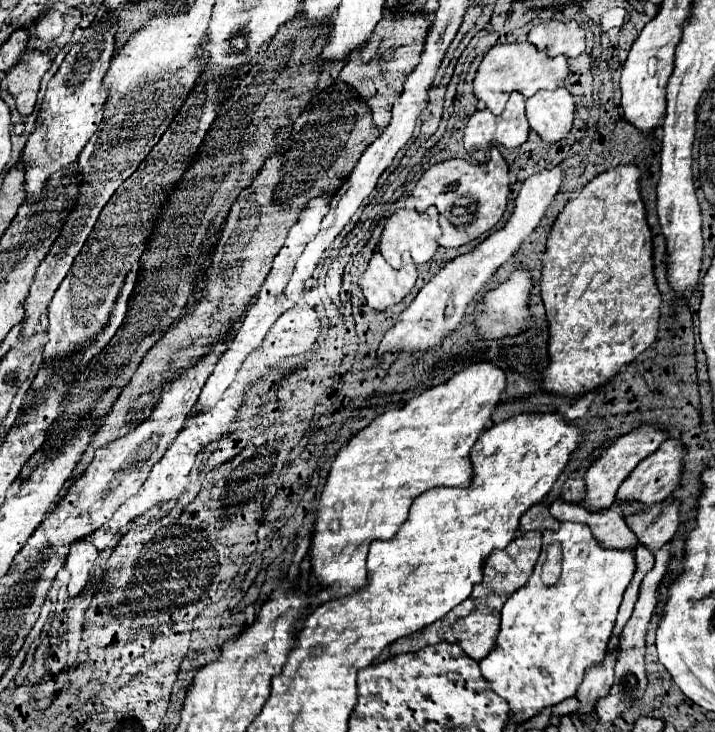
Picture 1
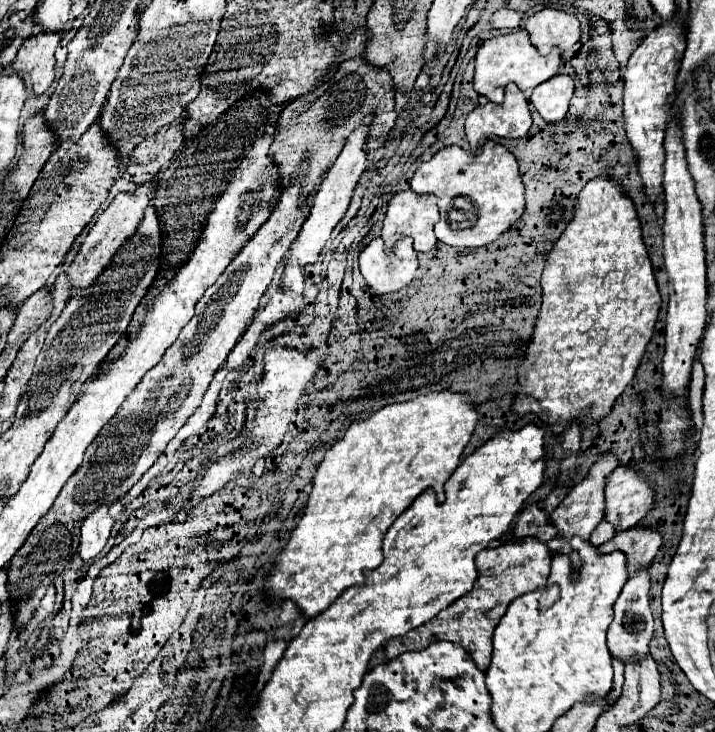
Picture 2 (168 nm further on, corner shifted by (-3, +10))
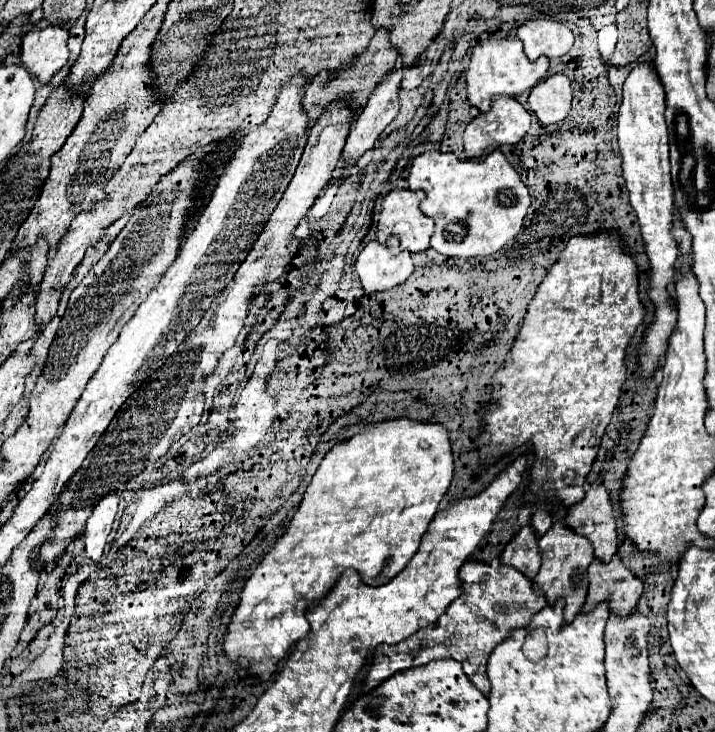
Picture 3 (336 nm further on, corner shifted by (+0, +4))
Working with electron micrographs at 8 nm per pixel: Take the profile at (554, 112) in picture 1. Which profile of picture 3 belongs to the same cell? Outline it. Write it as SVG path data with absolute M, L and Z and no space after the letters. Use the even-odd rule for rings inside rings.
M557 73L543 79L531 89L529 105L541 123L559 123L567 117L571 109L571 83L567 75Z

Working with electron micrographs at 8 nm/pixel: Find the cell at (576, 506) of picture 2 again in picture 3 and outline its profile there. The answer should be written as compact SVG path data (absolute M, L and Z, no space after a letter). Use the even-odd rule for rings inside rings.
M559 521L539 539L539 553L541 553L543 561L541 561L541 569L539 569L537 577L533 579L533 583L535 583L535 587L539 587L539 591L543 591L549 605L557 599L565 599L563 617L567 619L567 623L571 623L571 619L575 619L575 615L581 611L581 607L587 599L587 585L589 585L587 567L595 559L593 547L587 537L577 535L575 531L565 527L563 521Z

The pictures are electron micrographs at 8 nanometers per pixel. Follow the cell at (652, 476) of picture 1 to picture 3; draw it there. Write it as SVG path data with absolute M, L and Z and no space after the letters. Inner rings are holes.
M603 485L585 491L585 497L567 509L565 525L591 541L601 563L609 563L617 553L617 527L609 493Z

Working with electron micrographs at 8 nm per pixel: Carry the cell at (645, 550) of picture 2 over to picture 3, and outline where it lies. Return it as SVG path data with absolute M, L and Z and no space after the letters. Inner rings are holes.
M615 555L611 563L593 561L587 569L589 575L589 595L583 611L591 611L599 603L607 603L611 613L625 615L637 607L639 597L643 595L641 579L633 577L631 571Z

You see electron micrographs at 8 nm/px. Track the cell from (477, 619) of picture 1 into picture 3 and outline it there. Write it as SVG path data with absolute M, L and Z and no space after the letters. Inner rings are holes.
M467 561L463 563L463 571L459 571L459 575L463 577L463 595L459 595L459 599L455 599L455 603L447 607L439 623L431 625L435 629L425 627L417 633L417 637L421 639L419 649L411 653L397 653L393 647L387 645L383 645L383 649L375 649L373 665L361 687L361 693L369 693L379 683L403 669L427 665L433 659L451 657L463 665L463 673L469 677L469 681L485 697L489 695L489 679L485 673L485 665L491 651L495 649L495 645L507 639L507 635L511 635L515 627L527 627L527 623L531 623L531 615L535 615L535 611L541 611L547 605L547 601L539 591L533 589L531 579L527 579L523 573L509 565L499 565L497 569L491 569L491 565L485 563Z

